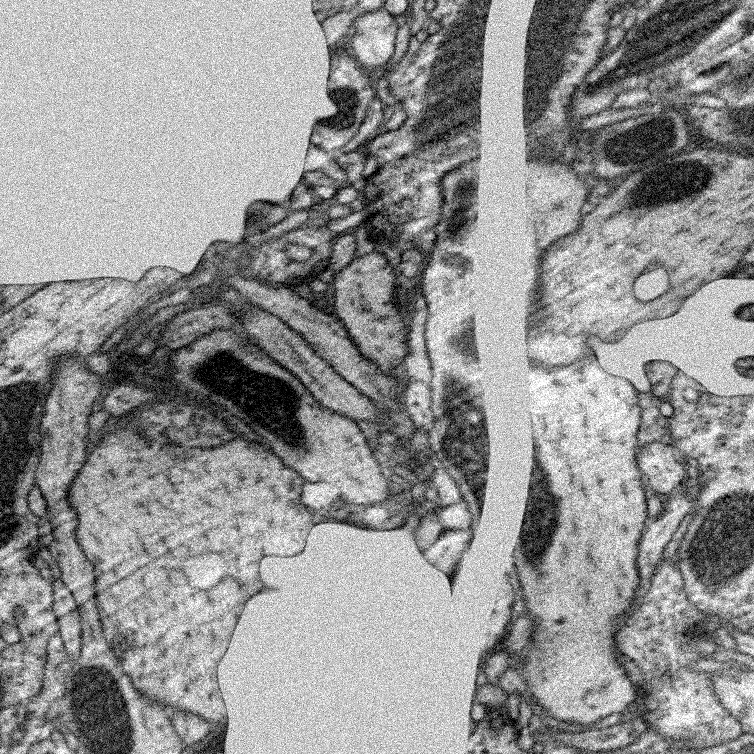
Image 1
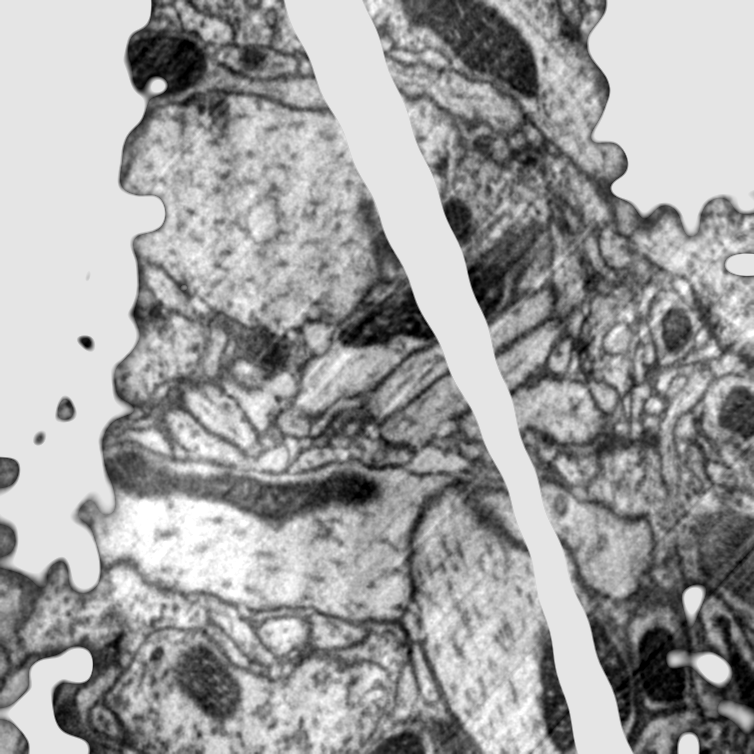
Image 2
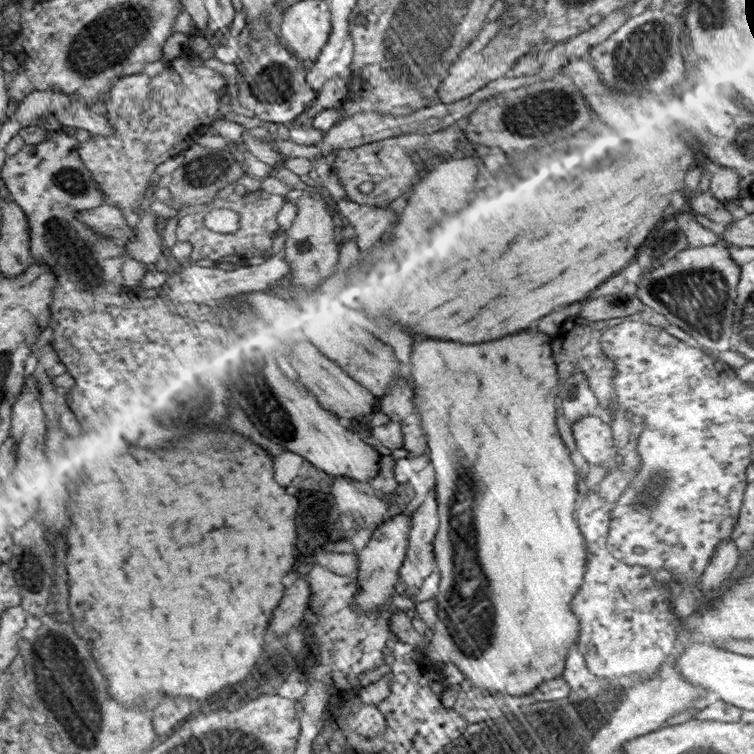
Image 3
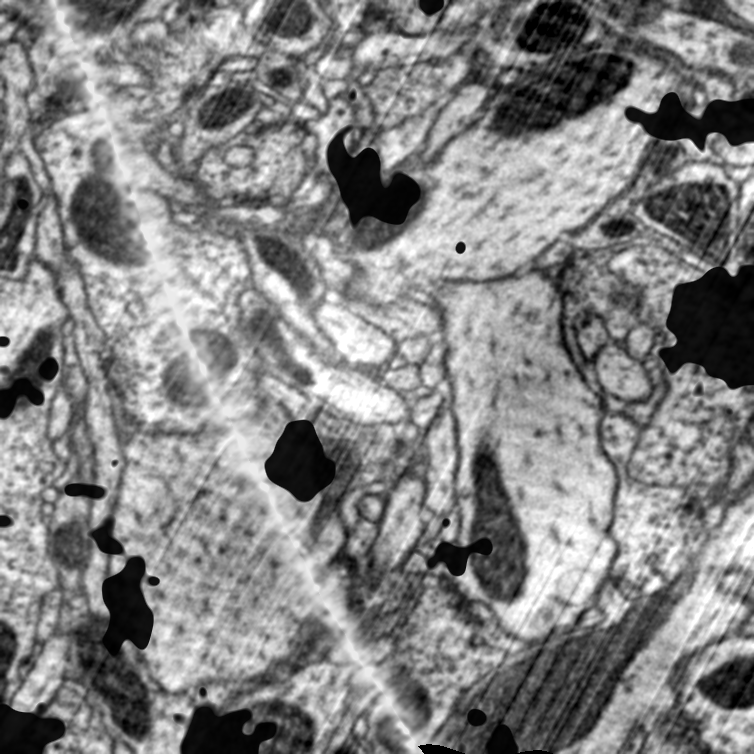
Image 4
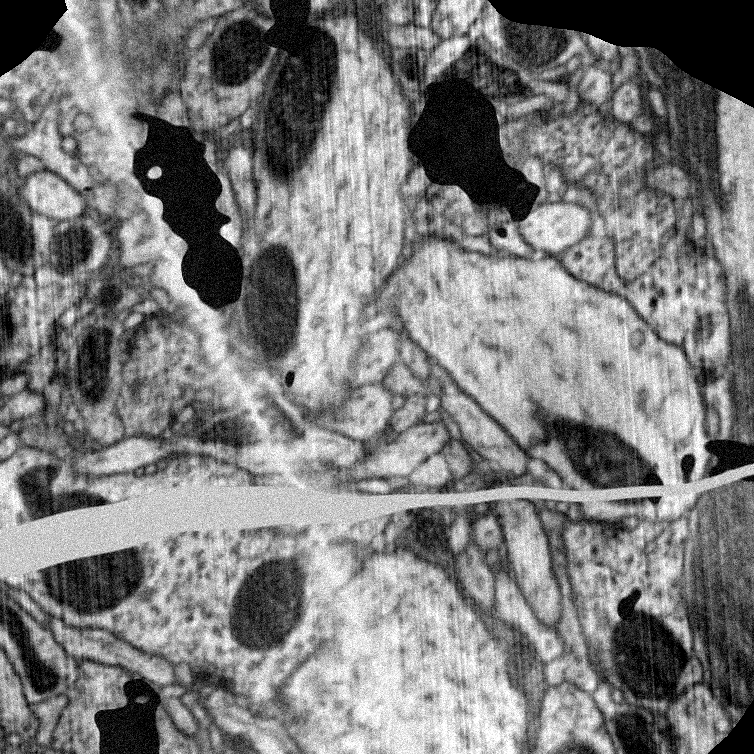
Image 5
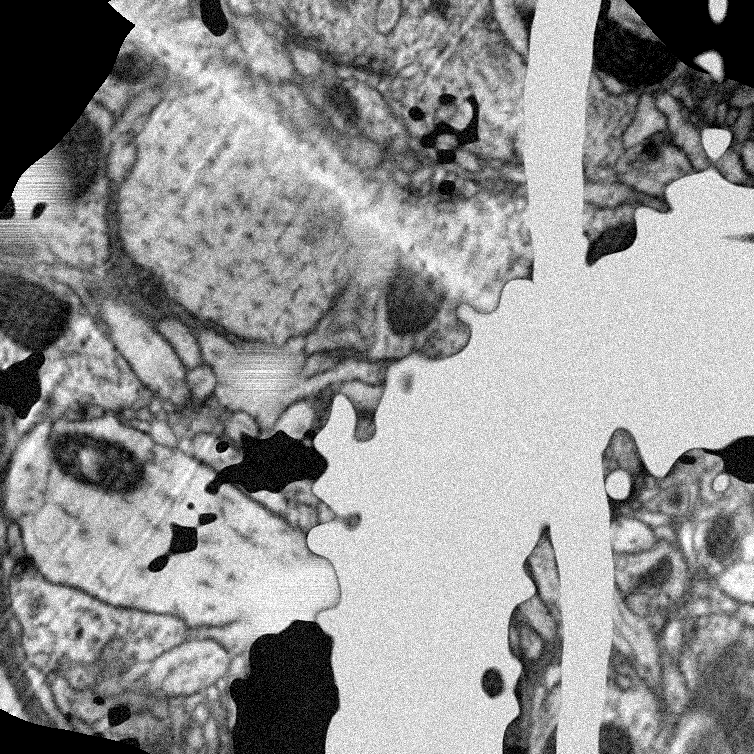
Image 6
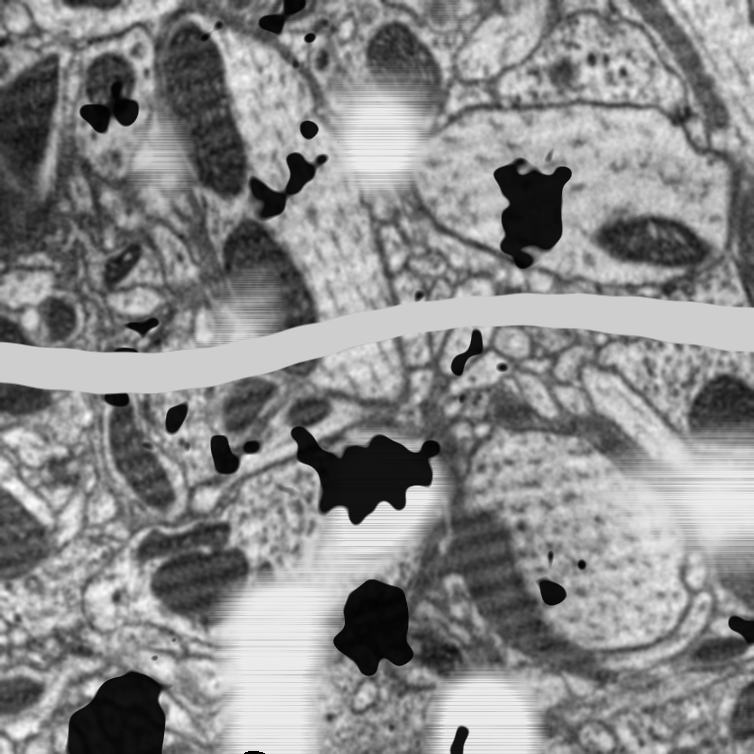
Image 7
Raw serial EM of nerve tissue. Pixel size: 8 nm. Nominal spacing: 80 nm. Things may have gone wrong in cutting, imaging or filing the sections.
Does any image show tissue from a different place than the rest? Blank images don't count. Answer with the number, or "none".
none

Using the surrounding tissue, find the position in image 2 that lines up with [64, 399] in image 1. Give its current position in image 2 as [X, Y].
[511, 107]

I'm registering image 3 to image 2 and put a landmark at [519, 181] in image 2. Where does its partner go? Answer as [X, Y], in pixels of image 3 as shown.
[96, 355]

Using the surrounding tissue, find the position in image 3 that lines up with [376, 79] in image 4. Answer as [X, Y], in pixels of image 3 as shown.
[359, 152]

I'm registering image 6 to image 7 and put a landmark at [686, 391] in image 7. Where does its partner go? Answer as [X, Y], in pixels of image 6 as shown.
[72, 346]

